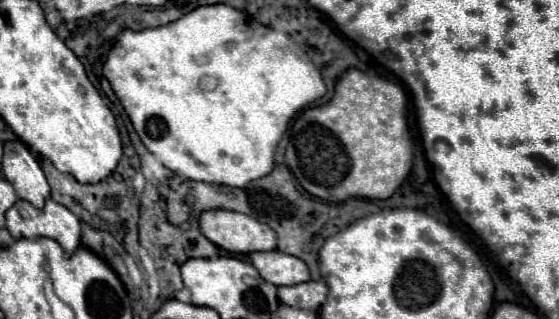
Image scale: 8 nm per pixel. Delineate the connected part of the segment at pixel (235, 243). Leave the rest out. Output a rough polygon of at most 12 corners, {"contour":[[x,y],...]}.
{"contour":[[207,210],[201,232],[233,254],[275,250],[271,226]]}

